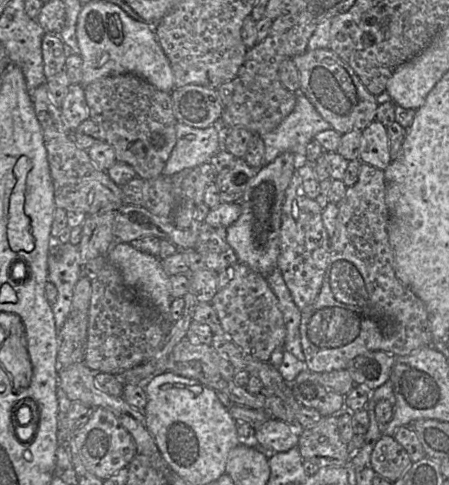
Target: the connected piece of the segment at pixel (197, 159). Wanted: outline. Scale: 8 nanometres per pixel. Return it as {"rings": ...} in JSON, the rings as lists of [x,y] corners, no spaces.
{"rings":[[[177,122],[176,144],[162,170],[163,176],[173,176],[191,170],[211,158],[223,148],[224,131],[219,124],[207,128],[193,128]]]}

